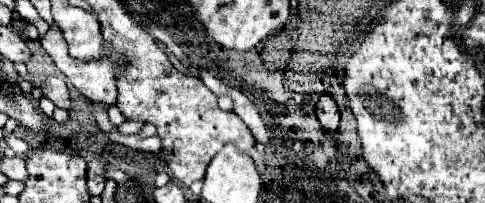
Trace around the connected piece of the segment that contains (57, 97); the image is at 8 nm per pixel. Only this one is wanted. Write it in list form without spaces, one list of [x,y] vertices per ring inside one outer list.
[[[48,77],[46,79],[46,85],[44,85],[44,95],[60,109],[66,109],[70,111],[72,109],[72,103],[70,103],[70,95],[68,95],[68,87],[62,79],[58,77]]]

